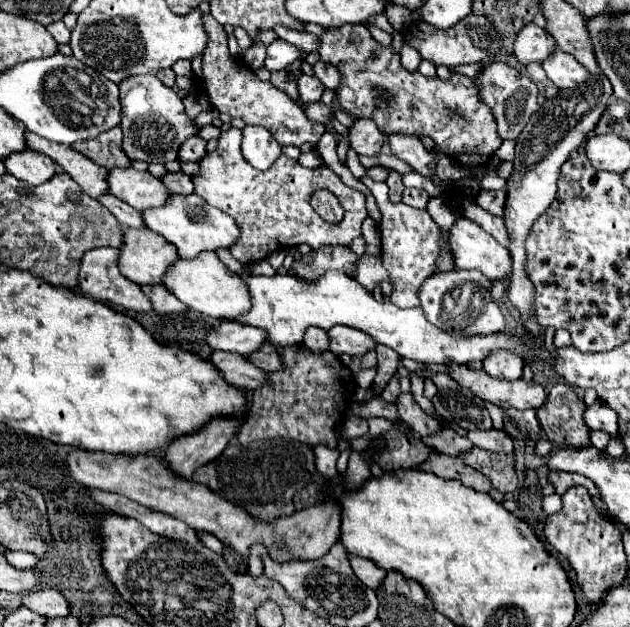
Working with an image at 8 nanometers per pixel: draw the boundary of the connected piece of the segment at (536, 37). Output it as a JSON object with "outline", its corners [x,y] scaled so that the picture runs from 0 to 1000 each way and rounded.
{"outline":[[[833,38],[817,61],[814,83],[827,102],[862,99],[881,80],[878,61],[849,38]]]}

